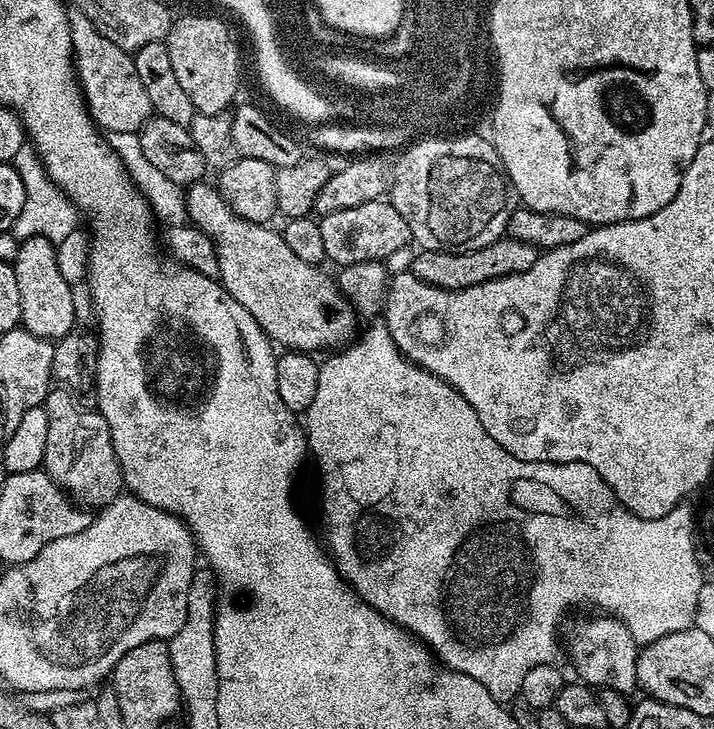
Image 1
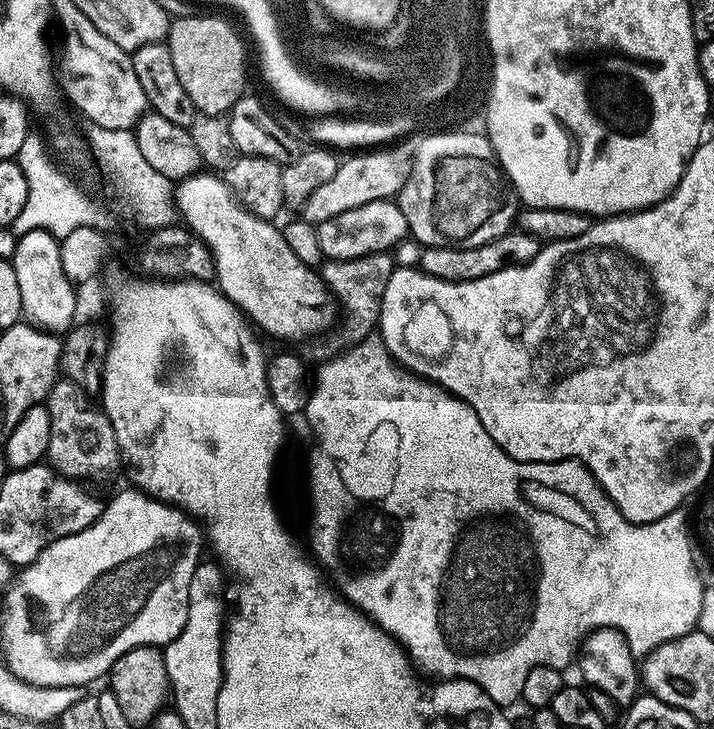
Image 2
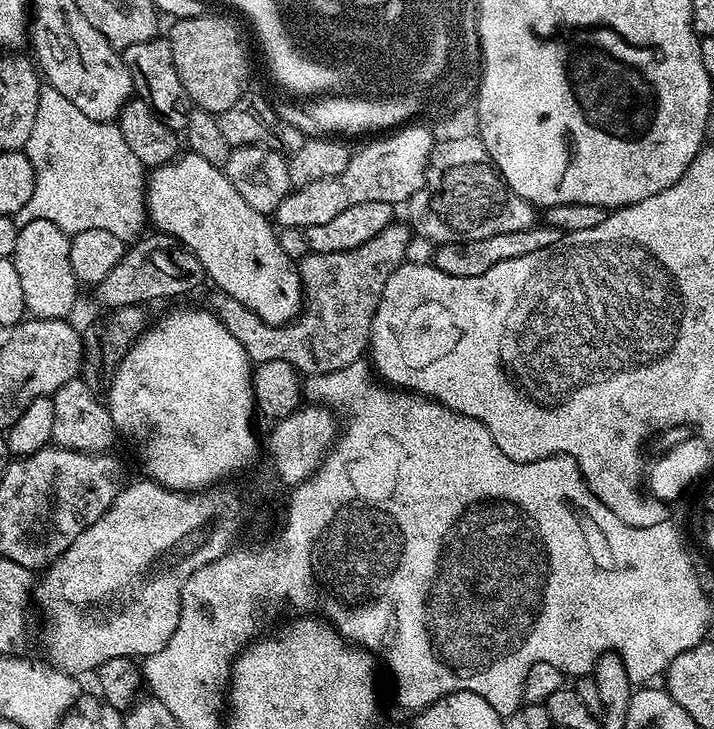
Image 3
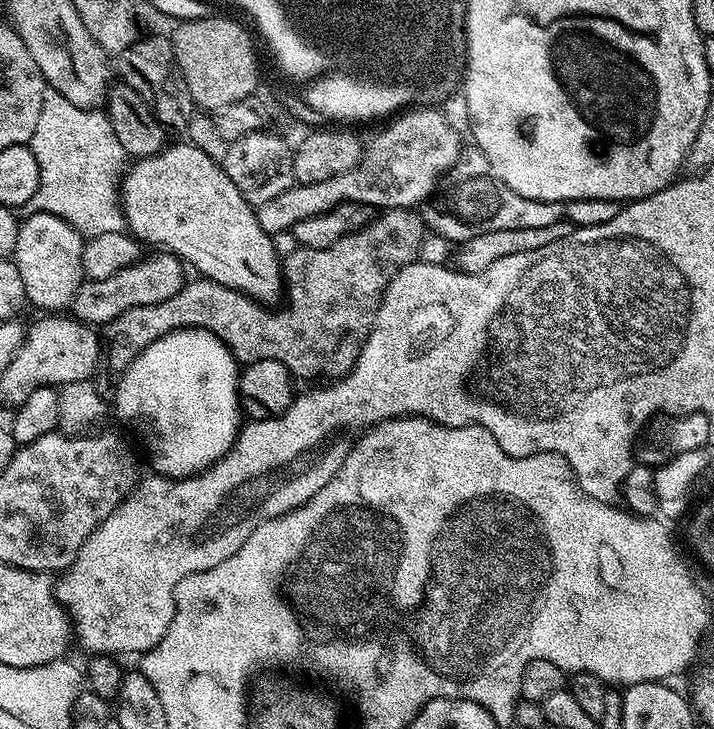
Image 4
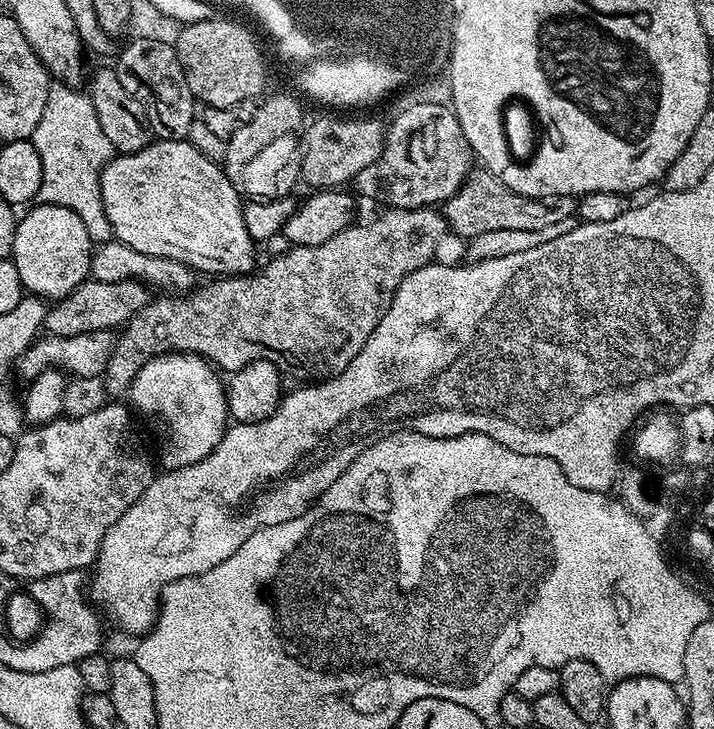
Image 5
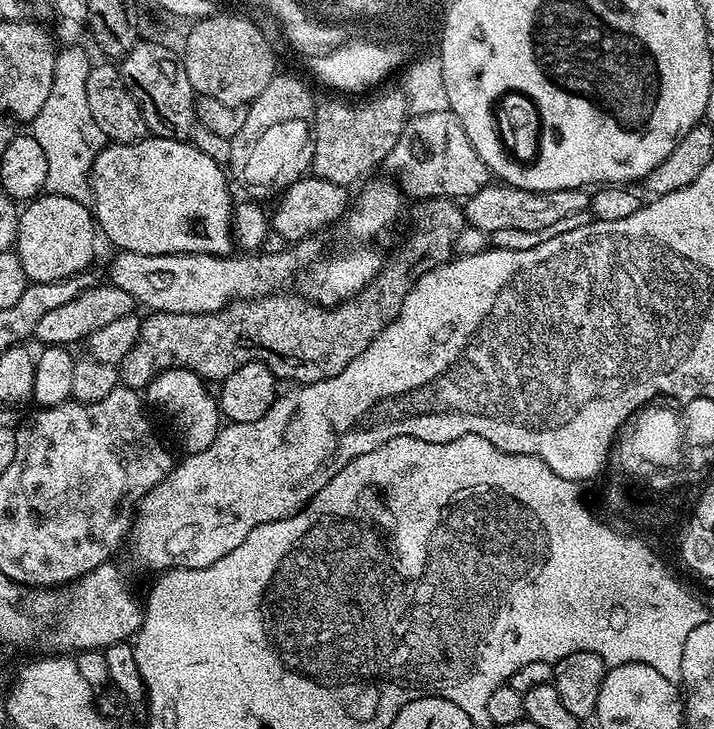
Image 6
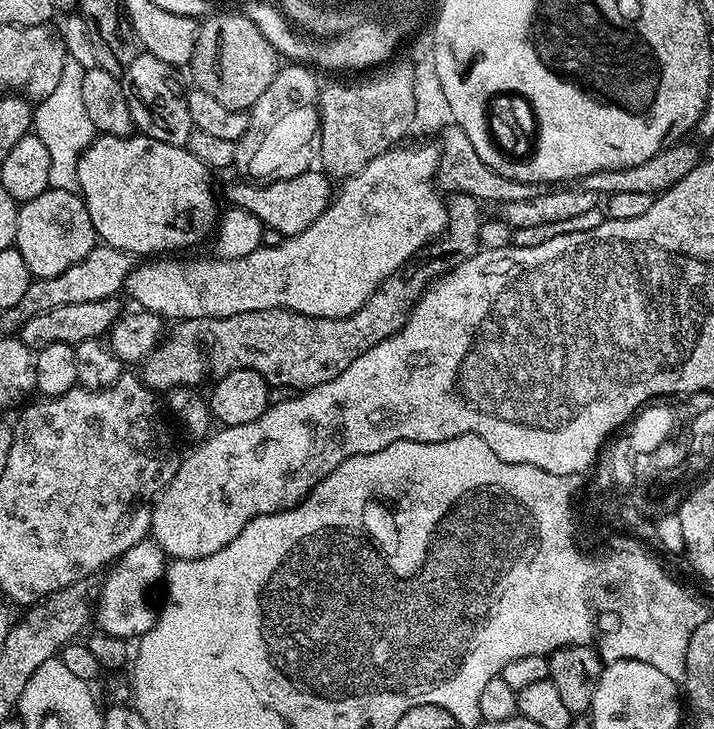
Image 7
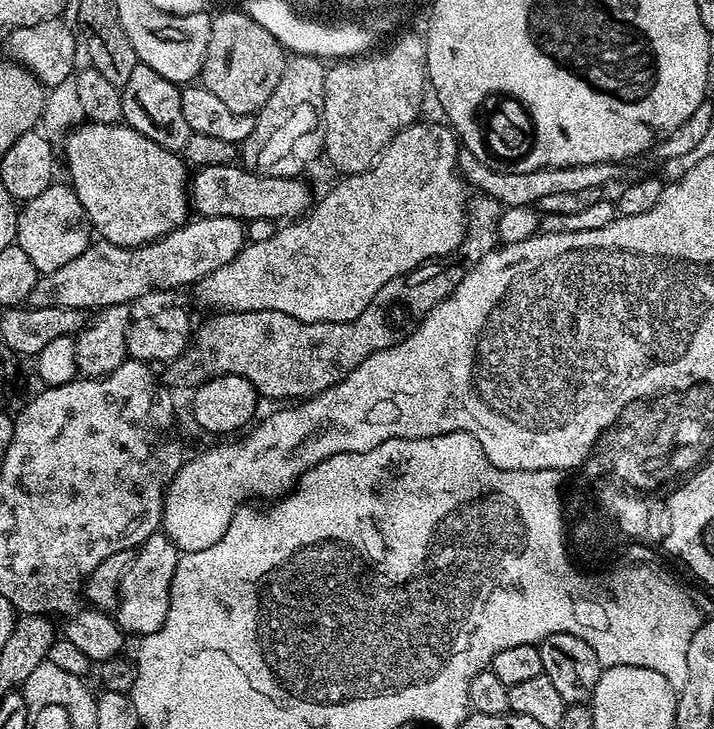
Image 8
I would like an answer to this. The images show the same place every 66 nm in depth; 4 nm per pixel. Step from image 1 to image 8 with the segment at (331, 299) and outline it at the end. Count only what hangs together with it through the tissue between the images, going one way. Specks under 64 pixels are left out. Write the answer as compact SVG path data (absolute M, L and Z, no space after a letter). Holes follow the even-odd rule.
M85 122L67 133L65 140L68 140L64 144L64 156L68 159L67 179L70 181L70 187L76 191L78 202L82 202L89 225L97 237L123 248L139 248L141 244L161 240L166 234L188 223L190 168L177 153L168 152L162 146L150 142L150 138L138 134L138 130L128 127L123 122Z

